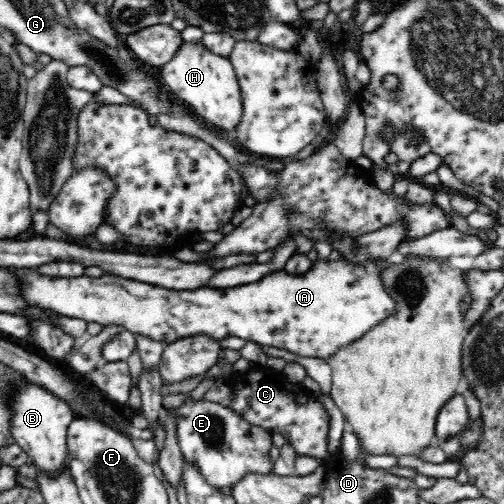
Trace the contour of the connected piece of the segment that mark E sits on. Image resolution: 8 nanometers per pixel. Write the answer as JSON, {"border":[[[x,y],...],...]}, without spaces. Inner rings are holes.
{"border":[[[186,397],[184,403],[175,409],[175,431],[186,462],[190,462],[198,473],[202,473],[204,480],[214,487],[230,488],[248,473],[268,474],[272,473],[274,464],[270,458],[272,448],[272,436],[270,431],[256,425],[248,424],[244,416],[222,403],[213,403],[205,400],[204,397],[198,401]]]}

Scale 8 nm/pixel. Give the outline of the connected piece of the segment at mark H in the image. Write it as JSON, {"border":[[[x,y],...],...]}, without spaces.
{"border":[[[183,42],[179,51],[160,67],[160,81],[165,90],[179,103],[188,106],[197,118],[214,131],[234,130],[242,116],[240,85],[228,57],[216,55],[197,43]]]}

